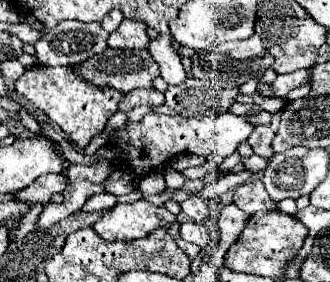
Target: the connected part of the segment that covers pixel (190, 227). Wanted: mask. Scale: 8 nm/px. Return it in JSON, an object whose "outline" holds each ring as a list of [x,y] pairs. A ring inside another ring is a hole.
{"outline":[[[185,221],[181,225],[181,237],[189,243],[195,243],[199,247],[207,245],[209,243],[209,233],[207,233],[207,227],[203,223],[195,223],[195,221]]]}

